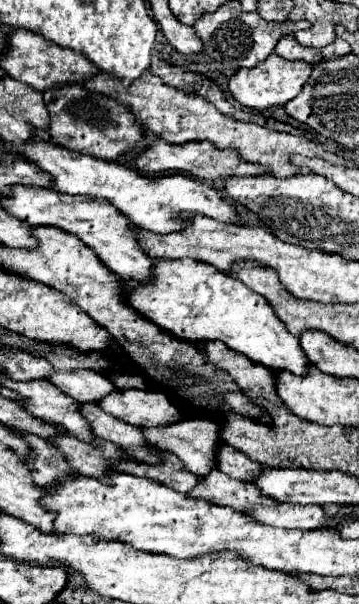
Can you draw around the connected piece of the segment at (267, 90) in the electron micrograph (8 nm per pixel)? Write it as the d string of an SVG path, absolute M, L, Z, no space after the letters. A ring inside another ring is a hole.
M272 54L256 68L240 68L230 78L228 88L234 100L238 100L242 106L248 106L252 110L266 110L272 106L284 106L294 96L298 96L298 92L302 92L306 80L310 78L310 72L312 72L312 66L308 62L288 62L278 54Z

